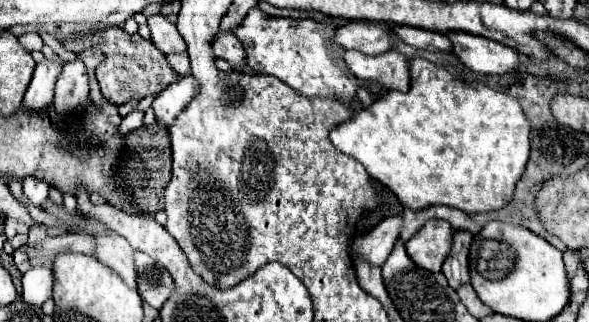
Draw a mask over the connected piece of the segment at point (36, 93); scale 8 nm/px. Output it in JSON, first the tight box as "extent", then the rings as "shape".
{"extent":[22,59,62,113],"shape":[[[48,59],[36,65],[32,83],[24,95],[24,103],[22,103],[24,111],[40,113],[40,111],[48,111],[52,107],[54,85],[56,85],[56,79],[60,75],[60,65],[62,65],[62,61],[54,63]]]}

